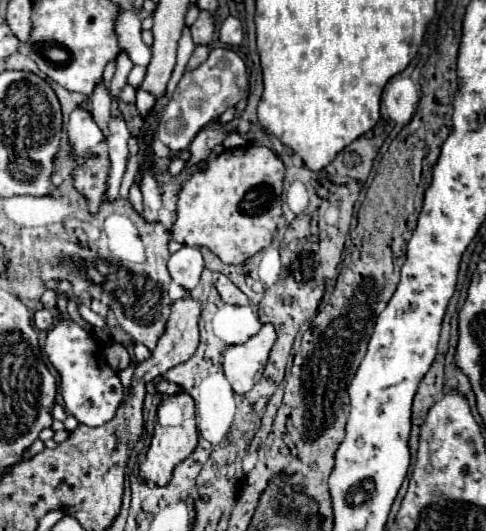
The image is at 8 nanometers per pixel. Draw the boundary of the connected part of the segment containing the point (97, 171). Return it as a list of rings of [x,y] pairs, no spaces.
[[[92,156],[88,162],[74,172],[74,186],[88,198],[88,210],[98,212],[98,206],[106,194],[110,160],[102,156]]]

